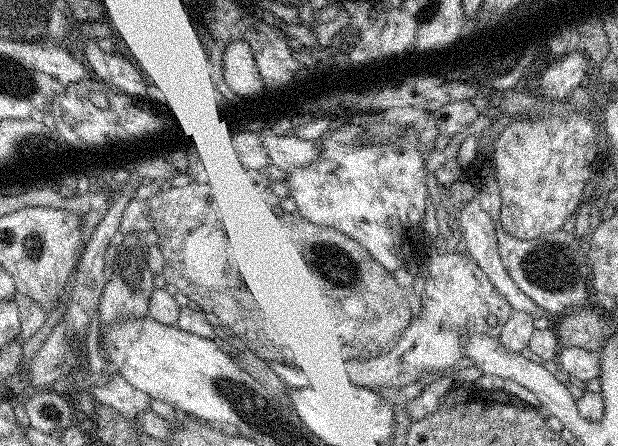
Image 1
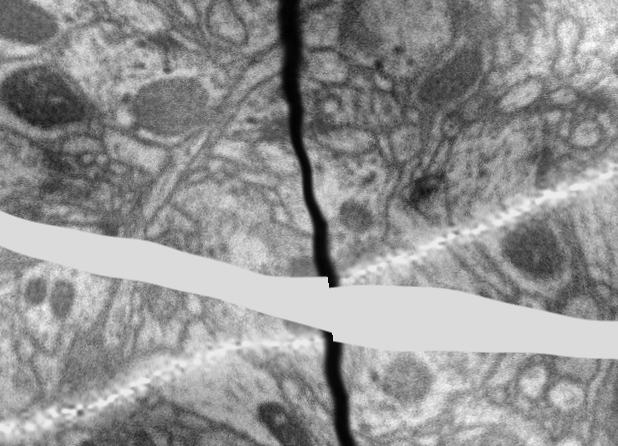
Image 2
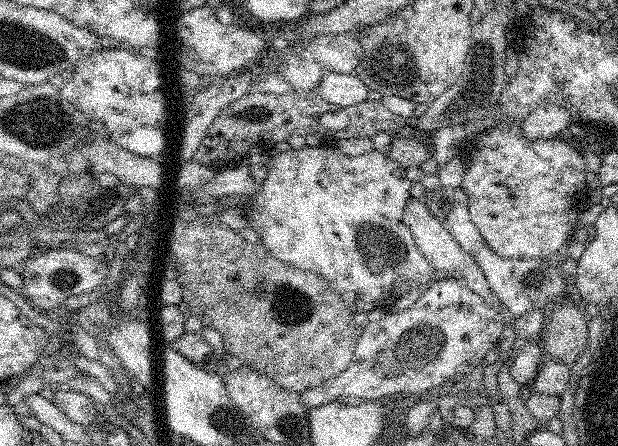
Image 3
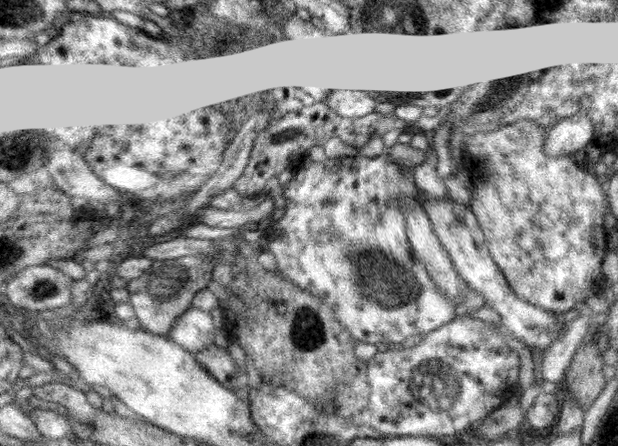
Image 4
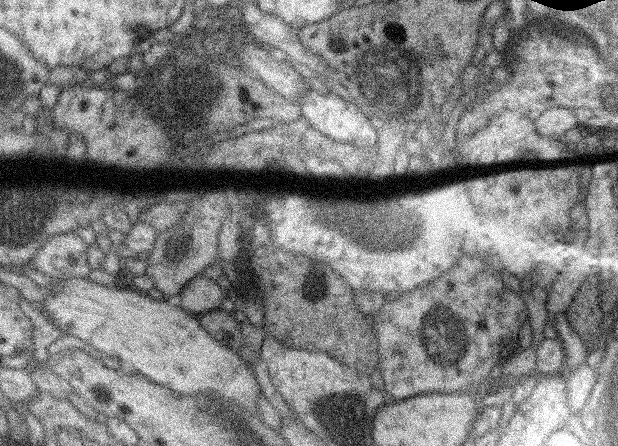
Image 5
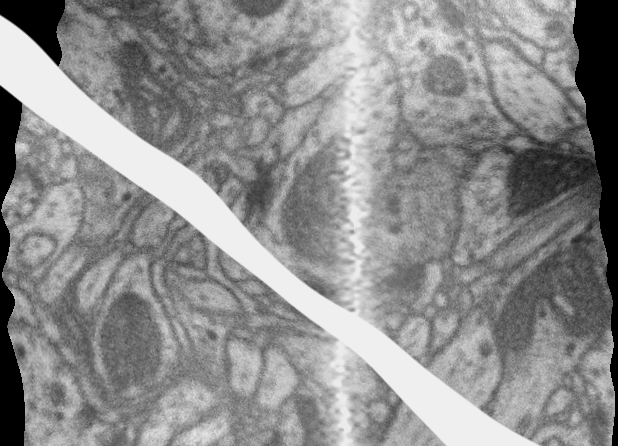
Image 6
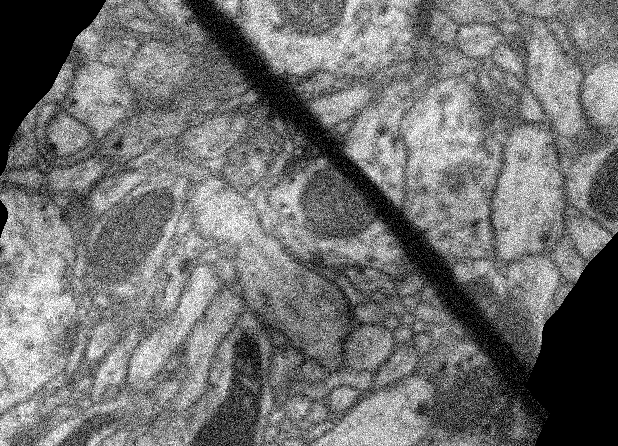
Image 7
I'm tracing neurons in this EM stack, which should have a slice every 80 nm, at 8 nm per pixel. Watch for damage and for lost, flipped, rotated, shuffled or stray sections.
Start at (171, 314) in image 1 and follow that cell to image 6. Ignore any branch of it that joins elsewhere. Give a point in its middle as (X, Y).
(413, 339)

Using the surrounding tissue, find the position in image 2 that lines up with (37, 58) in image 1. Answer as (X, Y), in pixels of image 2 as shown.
(60, 5)

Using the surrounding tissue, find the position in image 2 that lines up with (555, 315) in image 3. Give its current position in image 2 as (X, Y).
(564, 294)

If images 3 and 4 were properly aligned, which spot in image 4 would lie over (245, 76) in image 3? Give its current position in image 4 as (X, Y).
(281, 95)

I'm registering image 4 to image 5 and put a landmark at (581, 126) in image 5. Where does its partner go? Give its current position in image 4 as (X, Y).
(602, 136)

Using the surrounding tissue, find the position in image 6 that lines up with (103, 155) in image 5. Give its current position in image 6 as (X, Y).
(194, 412)

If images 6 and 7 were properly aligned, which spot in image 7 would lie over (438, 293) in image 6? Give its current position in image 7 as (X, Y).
(419, 316)

